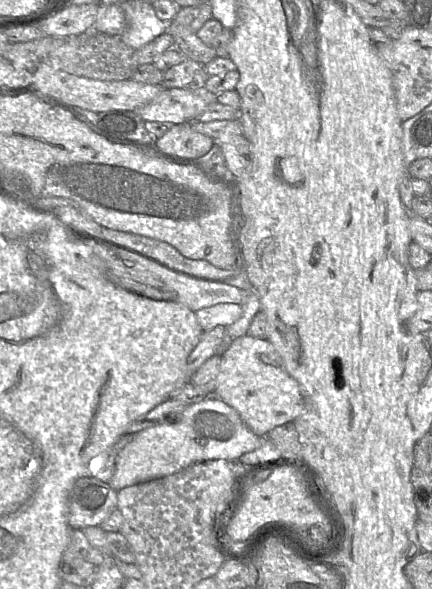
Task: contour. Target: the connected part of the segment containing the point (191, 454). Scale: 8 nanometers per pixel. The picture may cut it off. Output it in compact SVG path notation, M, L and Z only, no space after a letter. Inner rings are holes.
M206 397L188 405L181 417L173 422L164 422L134 433L134 438L118 453L110 486L117 492L122 488L177 473L188 466L212 459L238 460L247 452L256 449L262 437L256 435L243 422L239 413L220 398Z

